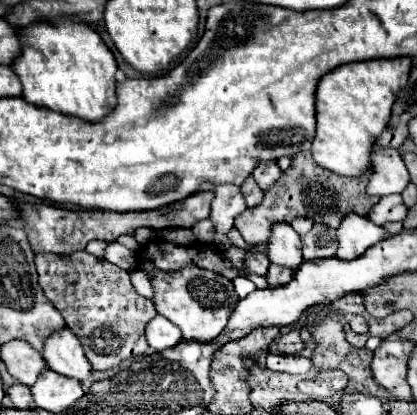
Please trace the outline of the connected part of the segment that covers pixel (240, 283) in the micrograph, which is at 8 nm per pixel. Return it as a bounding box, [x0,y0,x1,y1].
[232,276,256,299]

